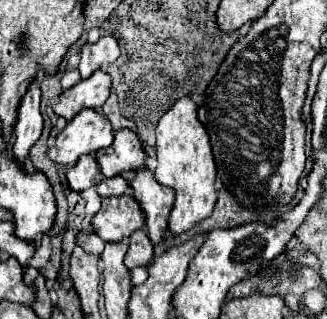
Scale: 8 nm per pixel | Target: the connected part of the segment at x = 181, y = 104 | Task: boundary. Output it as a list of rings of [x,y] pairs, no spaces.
[[[189,95],[181,97],[157,123],[157,169],[155,179],[175,189],[175,205],[169,215],[169,231],[179,235],[201,219],[209,217],[217,203],[217,167],[205,125],[197,119],[197,103]]]

